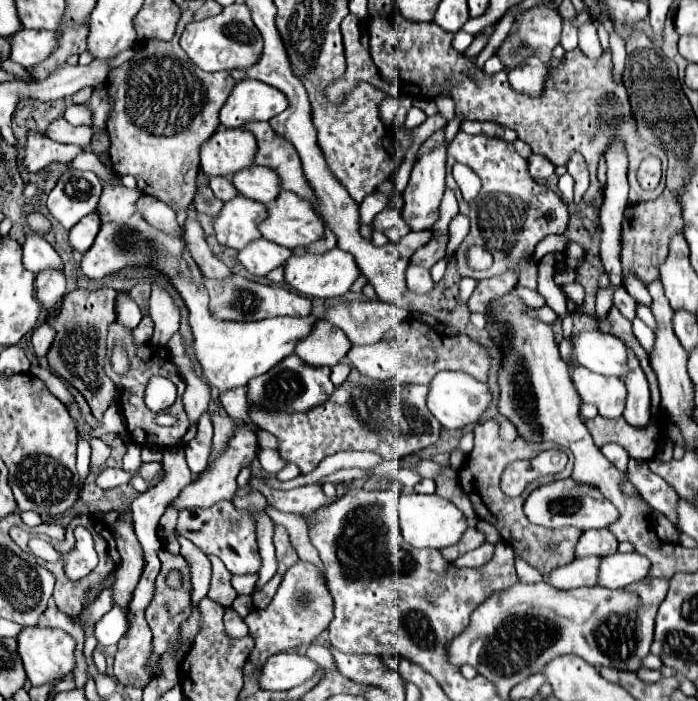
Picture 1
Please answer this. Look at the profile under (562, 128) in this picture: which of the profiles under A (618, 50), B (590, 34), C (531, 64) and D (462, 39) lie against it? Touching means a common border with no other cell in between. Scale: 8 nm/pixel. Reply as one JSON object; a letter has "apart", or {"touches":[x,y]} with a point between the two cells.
{"A":{"touches":[611,68]},"B":{"touches":[587,56]},"C":{"touches":[522,91]},"D":{"touches":[453,46]}}

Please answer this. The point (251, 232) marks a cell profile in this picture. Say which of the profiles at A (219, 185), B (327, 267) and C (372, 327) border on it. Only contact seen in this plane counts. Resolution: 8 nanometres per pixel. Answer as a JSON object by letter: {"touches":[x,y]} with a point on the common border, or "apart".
{"A":{"touches":[230,199]},"B":"apart","C":"apart"}

